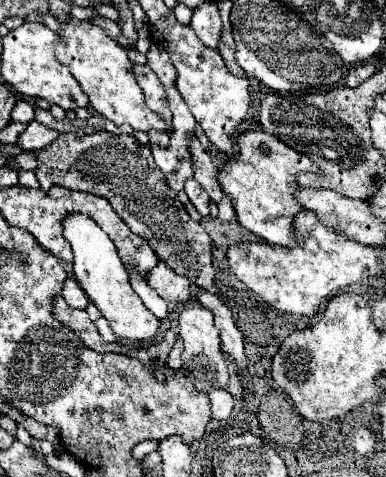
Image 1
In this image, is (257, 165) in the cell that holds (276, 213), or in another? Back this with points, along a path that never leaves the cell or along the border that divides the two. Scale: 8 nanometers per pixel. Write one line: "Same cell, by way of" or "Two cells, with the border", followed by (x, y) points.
Same cell, by way of (264, 189)

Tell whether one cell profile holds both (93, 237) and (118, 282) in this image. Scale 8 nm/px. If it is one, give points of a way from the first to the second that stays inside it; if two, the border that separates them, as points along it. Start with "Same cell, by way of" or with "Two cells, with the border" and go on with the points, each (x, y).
Same cell, by way of (111, 263)

